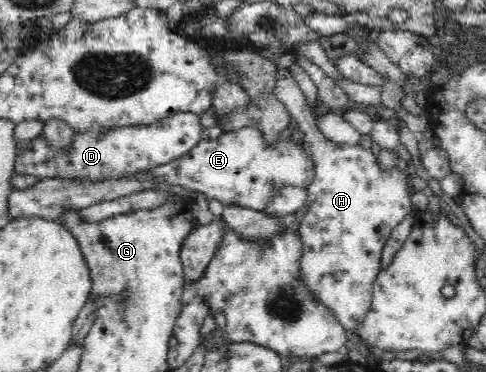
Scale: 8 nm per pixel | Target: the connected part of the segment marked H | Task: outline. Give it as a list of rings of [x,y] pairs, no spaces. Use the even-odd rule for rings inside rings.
[[[259,30],[247,33],[245,38],[246,42],[265,50],[266,54],[278,60],[276,68],[279,70],[276,72],[277,82],[273,93],[286,106],[296,130],[301,130],[305,134],[300,141],[300,146],[309,153],[311,162],[315,163],[315,178],[306,188],[305,206],[308,206],[308,211],[298,228],[298,234],[303,242],[303,257],[300,261],[301,281],[304,283],[304,288],[310,290],[310,296],[319,300],[320,304],[325,304],[331,314],[339,319],[343,328],[349,331],[357,330],[363,324],[372,304],[374,282],[381,272],[383,248],[392,233],[399,227],[401,220],[413,211],[410,199],[413,193],[409,179],[411,172],[400,170],[396,166],[391,170],[383,170],[378,165],[376,155],[371,153],[371,149],[353,144],[337,145],[320,131],[317,120],[305,101],[303,91],[288,70],[286,56],[283,54],[283,42],[274,32]]]

